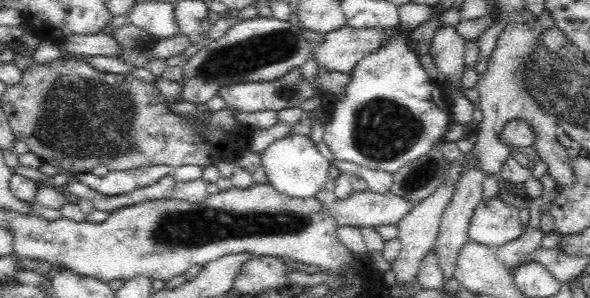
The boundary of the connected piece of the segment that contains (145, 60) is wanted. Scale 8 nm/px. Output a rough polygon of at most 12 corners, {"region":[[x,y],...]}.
{"region":[[128,22],[110,36],[112,56],[146,68],[190,47],[182,34],[156,37]]}

